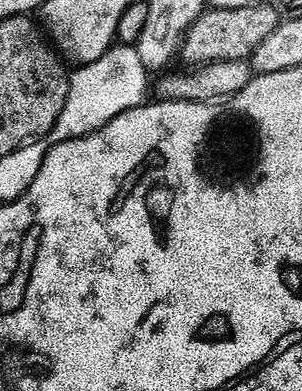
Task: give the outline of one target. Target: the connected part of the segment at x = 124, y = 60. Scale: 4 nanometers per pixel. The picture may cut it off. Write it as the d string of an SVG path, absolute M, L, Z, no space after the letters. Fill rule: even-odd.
M114 45L105 55L98 57L98 61L77 66L75 70L70 75L68 96L62 115L46 137L49 144L65 143L71 139L92 135L110 121L114 121L114 117L135 107L145 106L149 98L147 95L150 72L146 65L142 65L135 46Z

